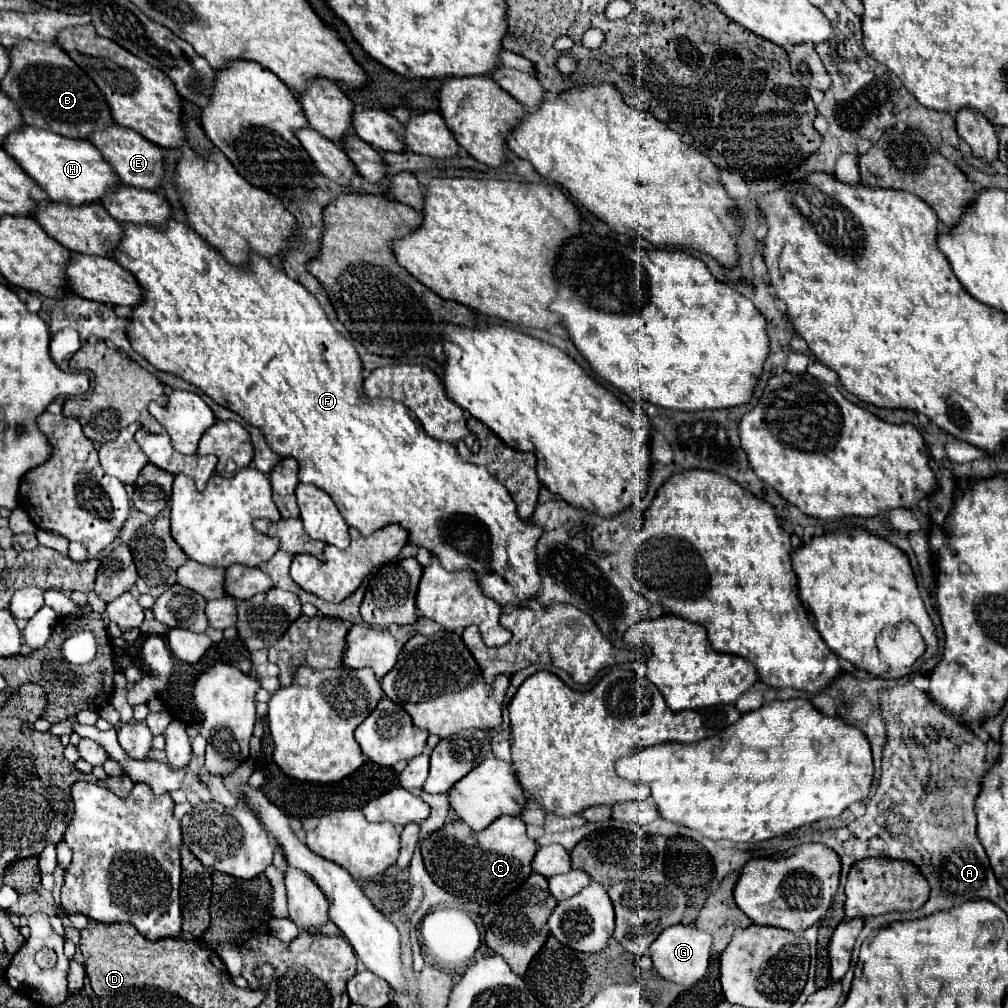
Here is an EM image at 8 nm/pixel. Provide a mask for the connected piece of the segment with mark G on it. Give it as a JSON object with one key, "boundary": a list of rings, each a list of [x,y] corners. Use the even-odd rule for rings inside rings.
{"boundary":[[[676,924],[672,928],[666,928],[652,944],[650,944],[650,958],[654,964],[654,970],[670,980],[676,982],[680,986],[694,986],[706,972],[708,972],[708,964],[710,964],[710,946],[712,946],[712,936],[708,936],[708,932],[690,928],[690,926],[682,926]]]}

